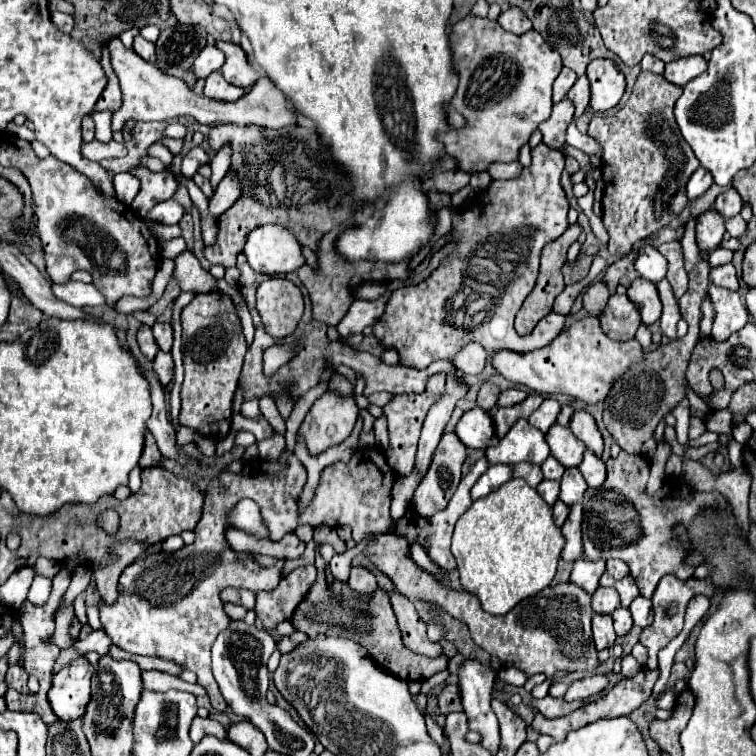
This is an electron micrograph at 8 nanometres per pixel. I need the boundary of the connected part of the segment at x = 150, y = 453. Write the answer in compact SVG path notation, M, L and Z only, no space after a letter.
M145 432L145 448L143 448L139 466L141 468L151 468L151 466L155 466L159 462L159 458L161 458L161 452L159 452L153 436L149 432Z

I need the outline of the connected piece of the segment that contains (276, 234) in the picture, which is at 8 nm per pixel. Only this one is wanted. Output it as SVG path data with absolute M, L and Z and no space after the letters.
M281 226L255 228L245 244L245 254L255 272L269 276L289 274L305 264L299 240Z

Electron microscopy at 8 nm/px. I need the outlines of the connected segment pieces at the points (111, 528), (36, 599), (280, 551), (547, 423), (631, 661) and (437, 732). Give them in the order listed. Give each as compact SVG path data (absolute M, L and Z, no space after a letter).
M105 510L105 512L101 512L101 516L97 516L97 524L101 524L101 528L107 534L113 534L119 528L119 516L113 510Z
M35 576L33 582L31 582L31 588L29 588L27 598L33 604L45 604L47 598L49 598L49 592L51 592L51 580L49 578L43 578L43 576Z
M287 534L283 540L273 542L271 556L275 556L275 558L297 558L303 554L303 548L305 548L305 544L295 534Z
M545 398L543 404L529 416L529 424L539 428L541 432L547 432L555 424L559 410L561 410L561 406L555 398Z
M627 654L627 656L623 656L623 660L621 660L621 674L625 676L625 678L631 678L631 676L635 676L643 666L631 656L631 654Z
M428 713L424 714L424 718L425 718L427 731L431 736L431 738L435 740L435 742L438 745L442 745L445 742L443 729L439 725L437 725L435 720L431 720L432 718Z

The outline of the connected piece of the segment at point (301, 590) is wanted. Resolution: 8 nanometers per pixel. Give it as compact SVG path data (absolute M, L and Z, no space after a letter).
M309 564L281 578L275 590L257 594L255 614L263 622L265 630L273 630L279 622L291 618L297 604L303 600L303 596L315 582L315 576L317 576L317 570L313 564Z

